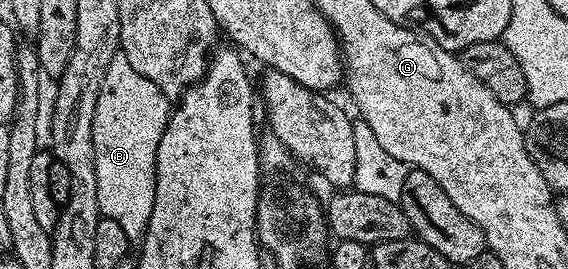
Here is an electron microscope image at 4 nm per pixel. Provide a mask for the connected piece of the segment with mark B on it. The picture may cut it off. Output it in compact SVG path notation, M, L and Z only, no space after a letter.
M122 51L113 55L113 63L101 79L97 111L93 111L93 155L97 167L97 203L100 214L125 231L128 242L142 242L147 233L149 215L155 198L155 160L157 147L164 144L167 120L173 117L173 105L141 71L133 71Z

